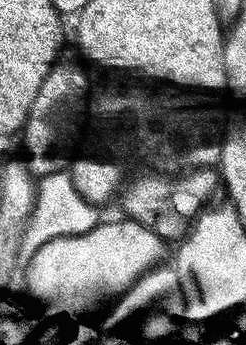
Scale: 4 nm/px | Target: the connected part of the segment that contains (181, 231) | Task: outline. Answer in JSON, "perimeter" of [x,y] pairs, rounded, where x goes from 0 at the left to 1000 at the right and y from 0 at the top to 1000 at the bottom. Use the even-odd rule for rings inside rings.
{"perimeter":[[[793,487],[728,501],[707,516],[654,516],[642,504],[577,504],[528,530],[508,530],[492,554],[496,609],[516,635],[602,658],[667,696],[736,696],[764,675],[764,646],[821,617],[858,583],[854,571],[894,551],[894,504],[870,487]],[[841,583],[841,586],[837,586]],[[837,586],[837,588],[833,588]],[[760,641],[760,643],[756,643]]]}

